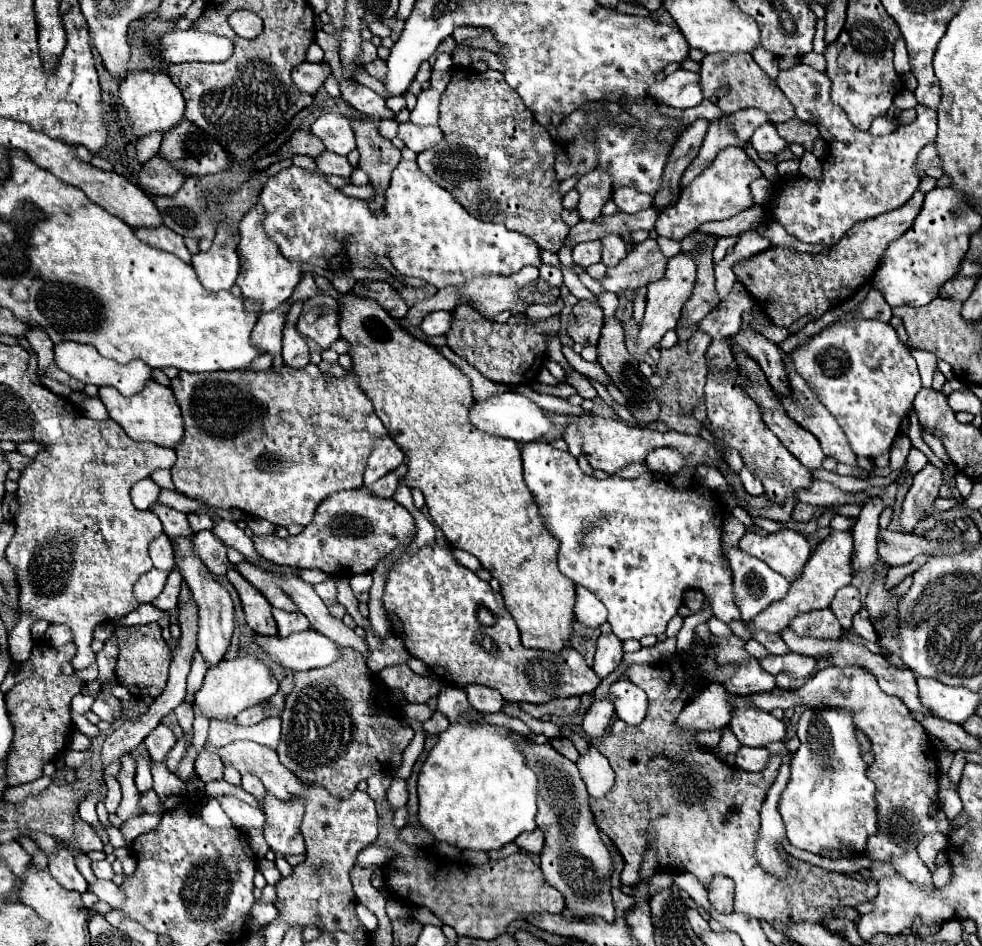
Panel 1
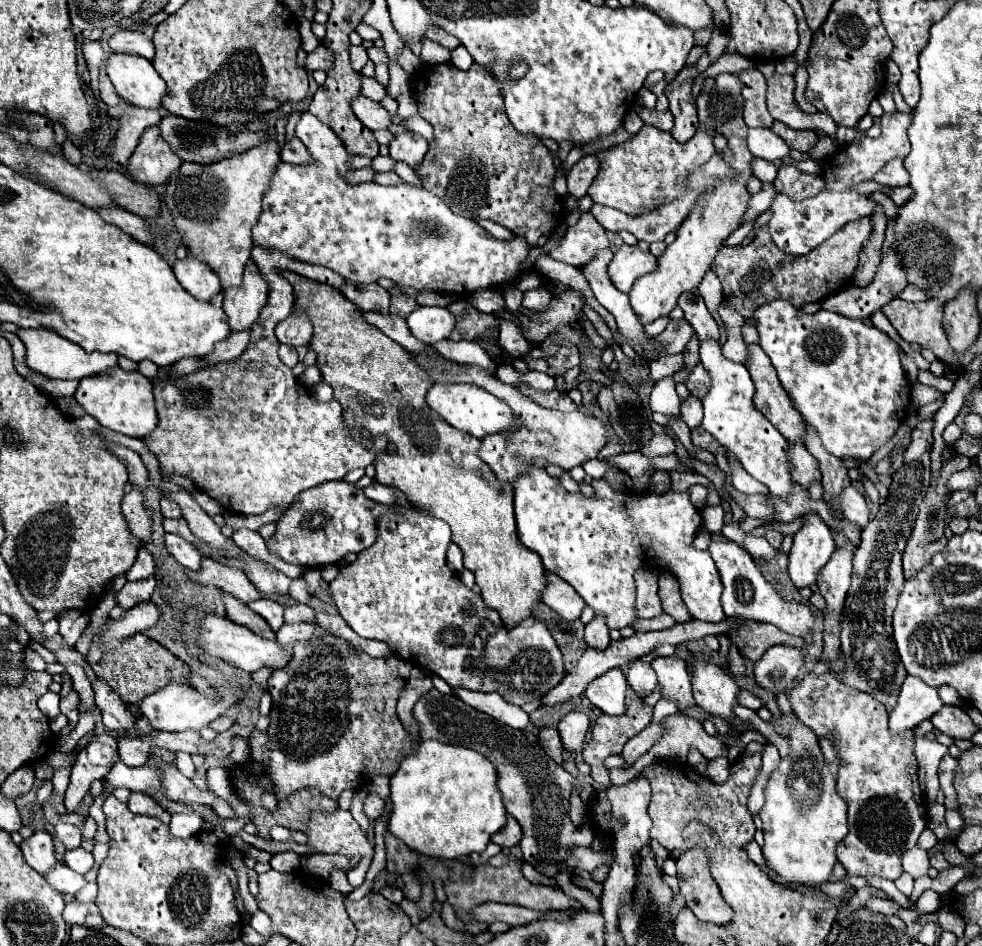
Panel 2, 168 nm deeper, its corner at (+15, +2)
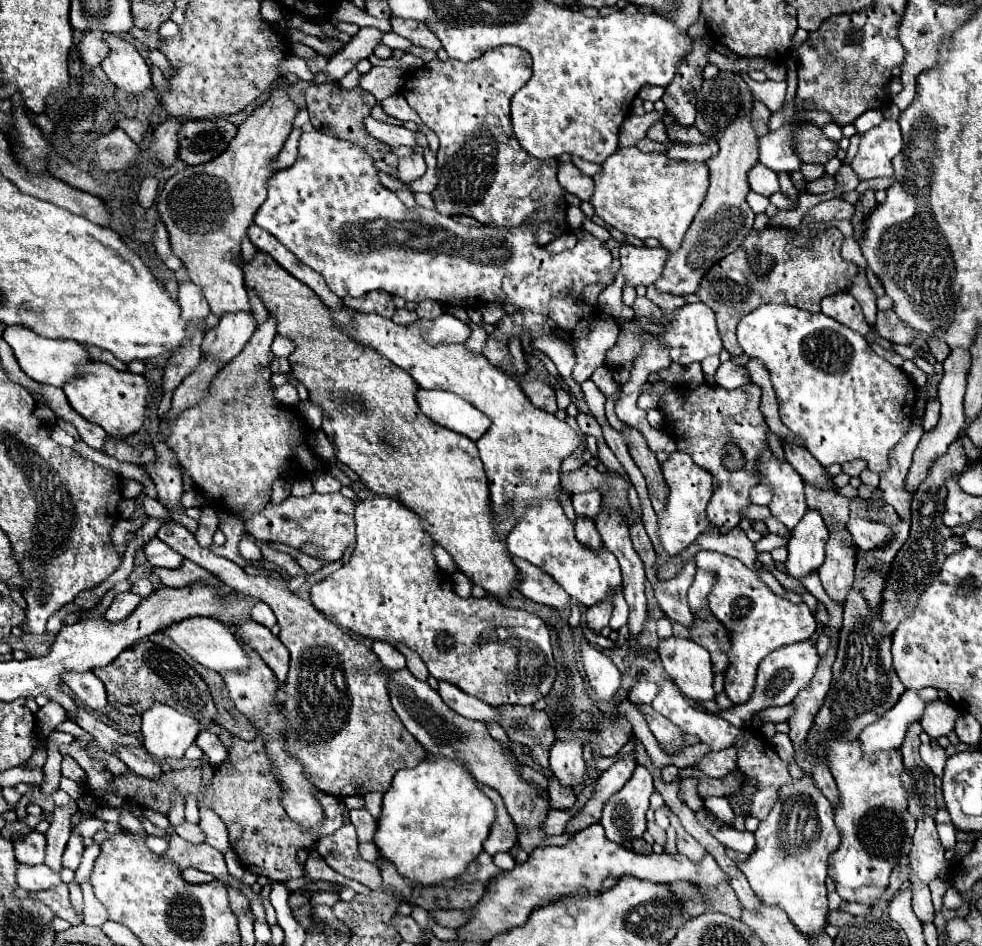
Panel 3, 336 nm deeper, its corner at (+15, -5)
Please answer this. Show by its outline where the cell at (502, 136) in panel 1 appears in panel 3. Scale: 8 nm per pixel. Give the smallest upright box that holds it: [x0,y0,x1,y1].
[400,45,568,245]

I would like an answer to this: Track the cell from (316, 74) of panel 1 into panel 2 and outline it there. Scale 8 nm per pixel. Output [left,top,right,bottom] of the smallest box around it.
[304,44,332,72]

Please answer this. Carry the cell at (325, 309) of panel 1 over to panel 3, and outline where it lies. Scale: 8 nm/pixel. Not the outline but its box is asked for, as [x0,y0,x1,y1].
[270,335,294,357]

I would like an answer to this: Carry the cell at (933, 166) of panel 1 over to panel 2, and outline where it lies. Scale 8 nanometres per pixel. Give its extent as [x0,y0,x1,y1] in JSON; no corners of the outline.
[876,158,910,186]

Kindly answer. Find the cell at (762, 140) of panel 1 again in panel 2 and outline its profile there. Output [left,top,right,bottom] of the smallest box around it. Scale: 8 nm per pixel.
[748,128,788,162]

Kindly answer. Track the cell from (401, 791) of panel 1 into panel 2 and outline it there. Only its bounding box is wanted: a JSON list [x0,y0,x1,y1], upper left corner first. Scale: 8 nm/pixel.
[364,792,384,820]

